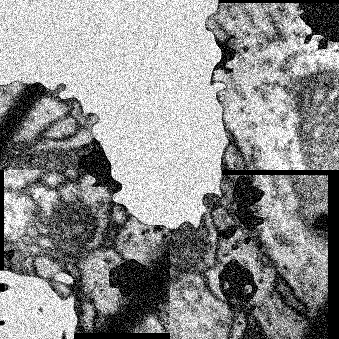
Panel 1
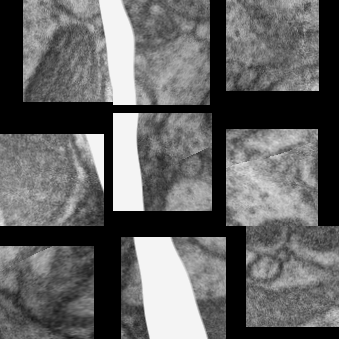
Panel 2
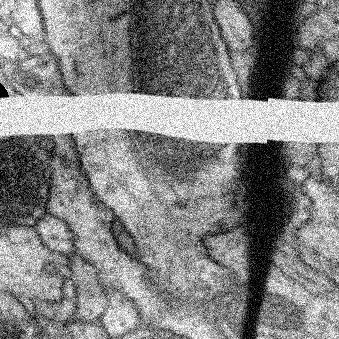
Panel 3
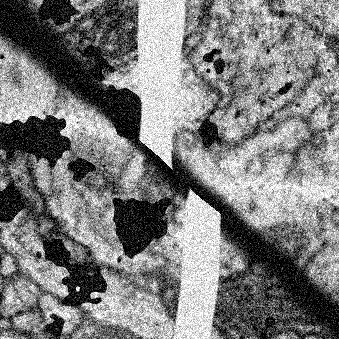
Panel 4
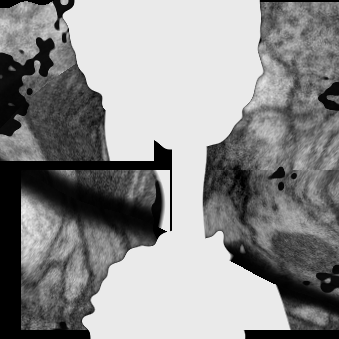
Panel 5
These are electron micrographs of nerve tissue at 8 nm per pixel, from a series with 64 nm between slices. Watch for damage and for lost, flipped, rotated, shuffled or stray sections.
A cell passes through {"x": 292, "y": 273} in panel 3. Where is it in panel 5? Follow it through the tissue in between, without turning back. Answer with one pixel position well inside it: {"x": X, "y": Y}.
{"x": 220, "y": 225}

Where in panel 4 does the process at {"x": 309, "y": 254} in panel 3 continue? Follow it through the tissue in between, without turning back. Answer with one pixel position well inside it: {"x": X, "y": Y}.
{"x": 336, "y": 263}

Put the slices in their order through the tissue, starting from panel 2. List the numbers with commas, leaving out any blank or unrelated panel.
2, 5, 4, 1, 3

